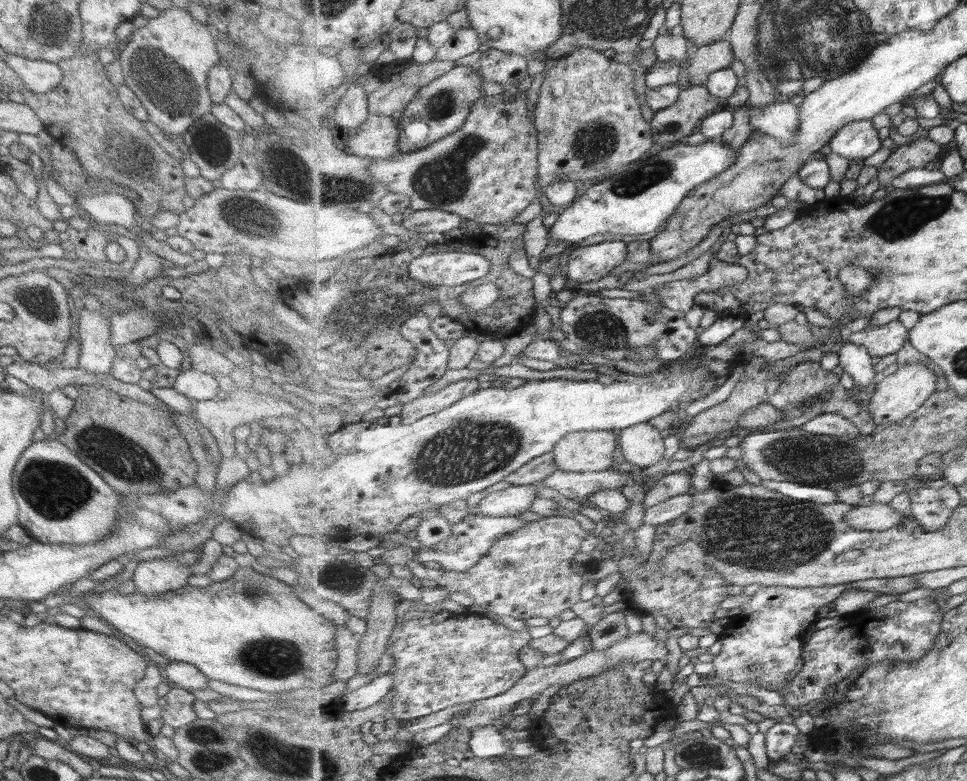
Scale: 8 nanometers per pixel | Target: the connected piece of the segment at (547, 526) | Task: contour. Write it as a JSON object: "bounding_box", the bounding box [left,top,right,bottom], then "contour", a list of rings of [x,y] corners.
{"bounding_box":[429,516,590,621],"contour":[[[542,516],[538,521],[501,536],[489,554],[467,572],[431,569],[429,578],[448,592],[466,592],[483,612],[491,611],[523,621],[555,618],[581,601],[581,588],[586,580],[574,569],[572,562],[590,534],[575,518]]]}

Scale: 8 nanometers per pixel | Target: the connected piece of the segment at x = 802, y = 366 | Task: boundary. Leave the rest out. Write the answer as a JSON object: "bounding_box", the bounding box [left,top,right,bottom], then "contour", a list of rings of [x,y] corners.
{"bounding_box":[769,361,839,409],"contour":[[[803,361],[791,368],[784,384],[769,399],[769,404],[777,409],[785,409],[789,405],[799,405],[813,396],[830,392],[839,382],[839,375],[821,368],[819,362]]]}

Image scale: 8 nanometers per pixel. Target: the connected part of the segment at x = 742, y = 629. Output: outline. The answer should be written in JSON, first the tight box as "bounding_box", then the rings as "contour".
{"bounding_box":[712,584,848,690],"contour":[[[840,584],[835,586],[822,586],[822,587],[813,587],[813,588],[793,588],[788,586],[768,586],[768,587],[759,587],[751,598],[744,603],[737,612],[731,614],[729,619],[729,624],[723,628],[723,632],[719,634],[720,643],[722,644],[722,648],[718,655],[714,656],[712,660],[712,664],[714,665],[714,678],[718,678],[719,680],[731,680],[731,682],[739,682],[739,684],[754,684],[758,687],[765,688],[767,690],[779,690],[783,684],[785,684],[785,680],[787,680],[787,676],[799,666],[799,658],[802,658],[802,653],[804,650],[803,641],[806,636],[809,634],[809,630],[811,630],[811,626],[818,620],[817,614],[819,614],[819,610],[823,608],[823,606],[828,606],[827,604],[831,604],[831,602],[836,601],[842,593],[844,593],[848,589],[847,585]]]}

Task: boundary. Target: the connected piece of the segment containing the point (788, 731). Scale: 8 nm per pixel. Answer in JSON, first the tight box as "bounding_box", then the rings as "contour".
{"bounding_box":[765,721,799,761],"contour":[[[785,721],[776,722],[765,732],[766,753],[770,761],[783,761],[791,757],[791,748],[797,744],[799,728]]]}

